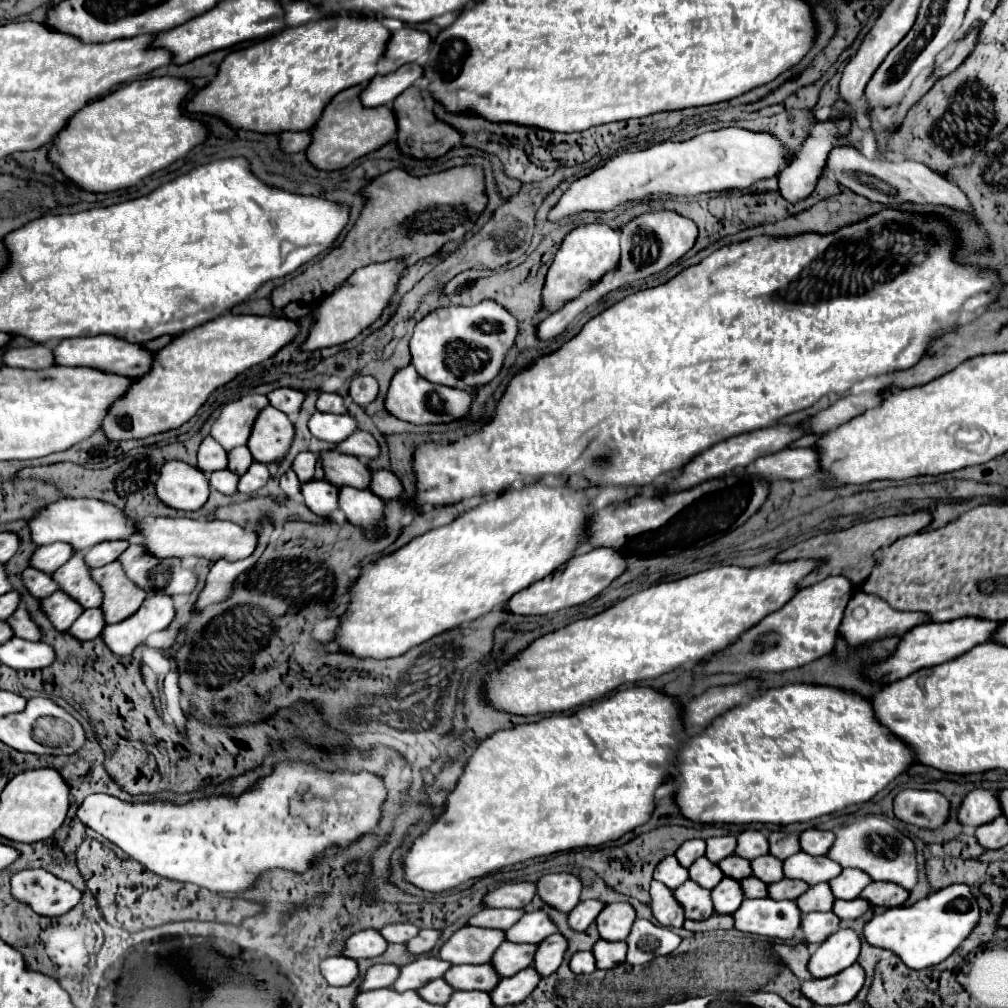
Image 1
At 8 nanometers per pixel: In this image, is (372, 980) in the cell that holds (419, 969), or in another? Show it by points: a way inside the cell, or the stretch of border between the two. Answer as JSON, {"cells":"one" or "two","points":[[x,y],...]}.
{"cells":"two","points":[[392,987],[394,985],[394,982],[396,982],[396,980],[400,977],[401,967]]}

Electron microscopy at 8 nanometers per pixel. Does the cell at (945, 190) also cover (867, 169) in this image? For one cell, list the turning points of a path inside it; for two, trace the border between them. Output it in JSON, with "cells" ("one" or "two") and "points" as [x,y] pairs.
{"cells":"one","points":[[912,186],[896,180]]}

